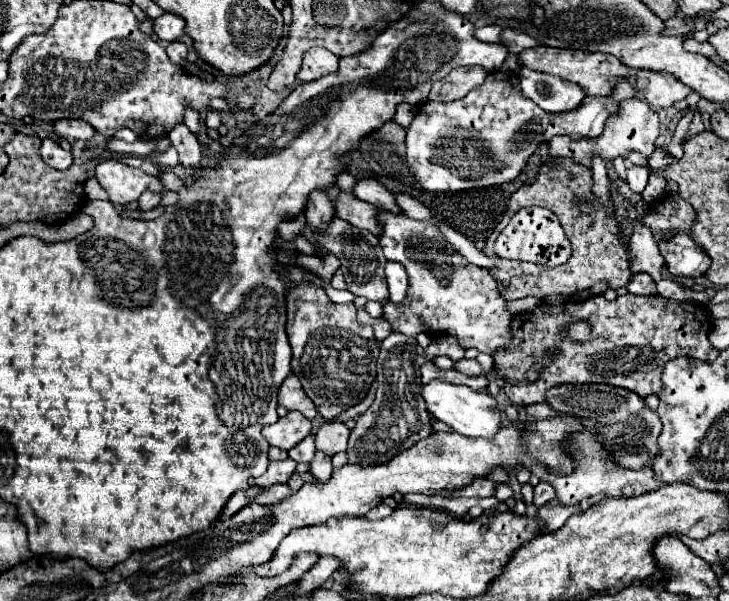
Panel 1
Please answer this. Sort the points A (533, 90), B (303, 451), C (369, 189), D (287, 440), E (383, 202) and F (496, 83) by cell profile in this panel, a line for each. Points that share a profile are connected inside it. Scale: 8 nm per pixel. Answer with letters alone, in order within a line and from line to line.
A
B
C E
D
F

